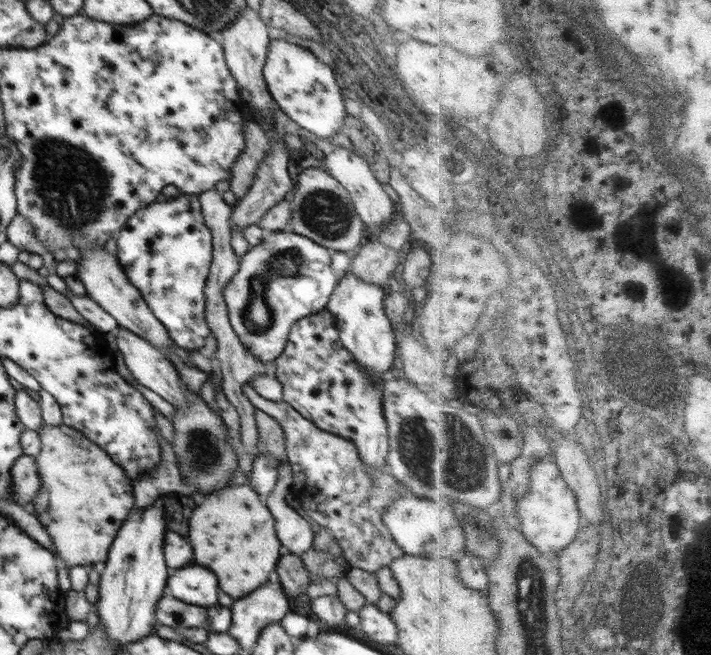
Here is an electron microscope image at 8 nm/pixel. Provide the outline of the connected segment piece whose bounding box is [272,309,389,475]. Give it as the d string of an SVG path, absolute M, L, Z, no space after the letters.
M327 309L302 318L292 326L282 355L273 363L272 374L282 385L283 401L317 428L354 442L371 475L386 465L389 434L383 413L382 388L375 385L374 378L354 362L342 344L333 315Z

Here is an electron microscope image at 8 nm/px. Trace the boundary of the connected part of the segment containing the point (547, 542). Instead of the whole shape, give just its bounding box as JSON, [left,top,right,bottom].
[517,457,584,556]

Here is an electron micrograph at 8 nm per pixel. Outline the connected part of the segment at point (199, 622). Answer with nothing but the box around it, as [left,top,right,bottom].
[155,593,209,630]

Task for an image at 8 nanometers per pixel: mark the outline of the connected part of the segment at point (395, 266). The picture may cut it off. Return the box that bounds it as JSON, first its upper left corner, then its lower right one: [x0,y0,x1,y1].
[351,237,403,287]

